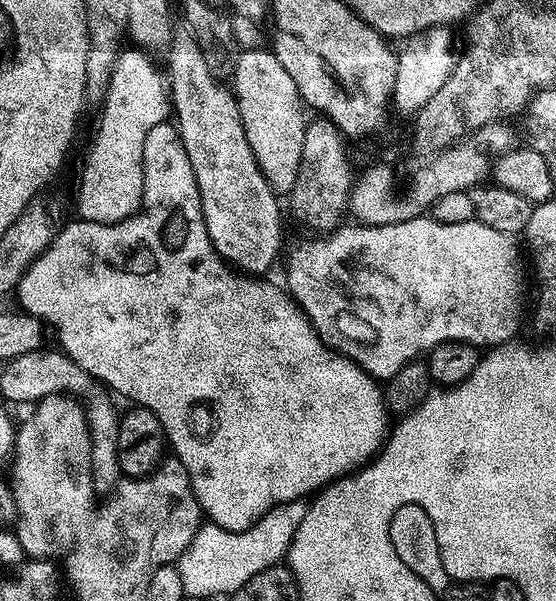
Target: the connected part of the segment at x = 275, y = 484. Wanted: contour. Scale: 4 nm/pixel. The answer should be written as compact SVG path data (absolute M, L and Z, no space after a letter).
M158 122L152 123L151 128L145 134L145 138L142 141L141 147L141 163L143 166L143 173L145 174L144 180L144 194L143 194L143 206L131 216L128 220L122 220L117 224L98 224L95 220L84 220L82 218L75 218L72 224L67 224L56 231L55 236L51 239L51 245L36 258L30 266L27 268L27 272L19 280L19 287L17 289L18 295L23 296L47 296L47 320L55 327L55 336L59 339L58 347L61 349L64 356L68 360L72 360L75 365L86 375L90 376L92 380L103 384L107 388L112 388L115 392L120 392L123 396L128 396L129 399L135 400L134 402L138 407L147 408L157 418L157 422L161 422L163 427L163 434L166 443L173 451L174 459L179 460L184 466L185 470L191 476L191 489L193 494L197 498L202 515L206 517L208 521L217 526L221 526L226 532L244 532L246 528L251 528L255 525L256 520L260 516L263 516L268 509L275 507L277 504L287 504L290 500L300 500L308 497L310 494L314 494L324 486L331 483L333 480L338 480L340 476L348 475L360 468L364 464L368 463L378 453L379 449L383 447L385 443L385 437L389 432L389 413L381 403L381 388L378 383L372 377L368 376L366 372L363 372L355 364L352 364L350 360L336 354L332 349L324 346L321 343L320 337L316 336L315 329L311 326L311 321L303 315L302 311L297 307L294 300L282 287L274 288L271 284L266 284L263 278L253 278L251 282L243 282L242 277L233 275L234 273L228 272L227 274L221 267L223 267L222 261L219 260L215 253L215 249L211 245L211 239L207 234L207 227L203 222L203 211L201 210L201 202L199 201L199 191L197 190L197 184L193 178L193 168L189 166L189 154L185 154L185 146L181 142L179 137L178 127L174 123L168 122L168 124L158 124Z

